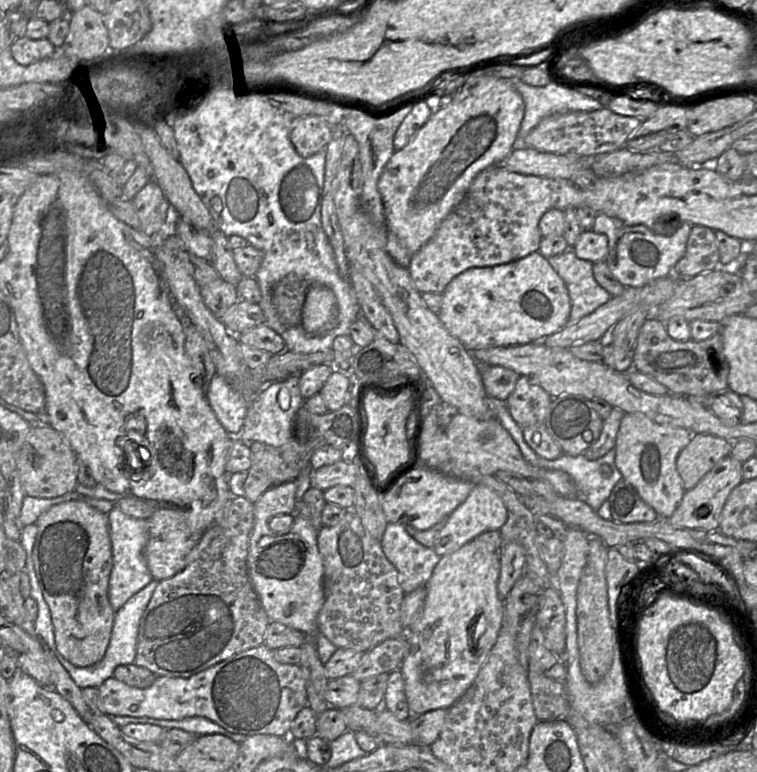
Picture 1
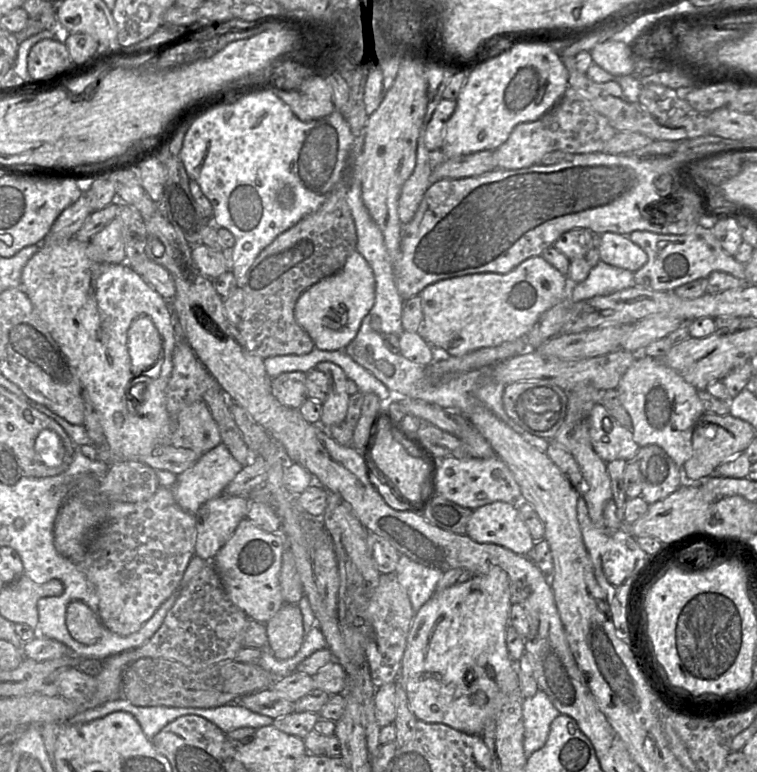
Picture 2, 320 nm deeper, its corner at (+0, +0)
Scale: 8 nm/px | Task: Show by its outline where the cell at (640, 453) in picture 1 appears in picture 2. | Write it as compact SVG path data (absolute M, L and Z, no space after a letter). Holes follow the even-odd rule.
M644 354L634 355L636 360L623 374L616 387L619 400L632 420L633 439L639 447L652 444L661 447L678 467L682 467L692 456L692 435L695 425L700 417L706 413L698 397L698 391L674 370L655 358Z

